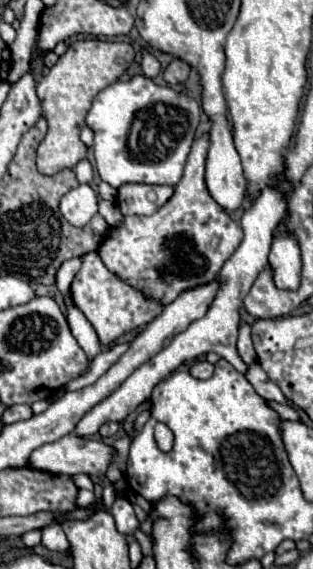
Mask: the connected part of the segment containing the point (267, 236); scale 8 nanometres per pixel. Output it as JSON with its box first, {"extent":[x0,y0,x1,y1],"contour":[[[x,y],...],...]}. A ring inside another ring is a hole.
{"extent":[73,185,289,437],"contour":[[[269,185],[269,187],[261,189],[261,193],[245,207],[245,213],[243,213],[243,219],[241,219],[241,229],[243,229],[245,237],[243,237],[241,245],[237,247],[237,251],[229,257],[229,261],[221,269],[221,275],[219,275],[221,287],[219,287],[217,299],[211,303],[209,311],[207,311],[207,315],[203,319],[193,321],[185,331],[175,335],[173,341],[165,349],[161,349],[157,355],[153,355],[141,367],[137,367],[121,383],[119,389],[115,389],[109,397],[105,397],[89,413],[85,413],[83,419],[75,425],[73,433],[77,437],[91,437],[91,435],[95,435],[103,423],[125,421],[127,415],[131,415],[143,399],[151,397],[153,387],[161,379],[167,379],[169,373],[173,373],[185,361],[193,361],[197,357],[201,357],[201,355],[207,355],[209,351],[213,351],[219,357],[223,357],[225,361],[229,361],[239,373],[247,373],[247,363],[239,357],[239,351],[237,351],[239,309],[243,305],[243,297],[247,295],[249,287],[253,285],[253,281],[257,279],[261,269],[267,265],[269,251],[271,251],[271,241],[273,241],[273,231],[275,231],[275,227],[279,225],[279,221],[283,219],[285,211],[287,211],[287,199],[289,199],[289,191],[279,191],[279,189]]]}

